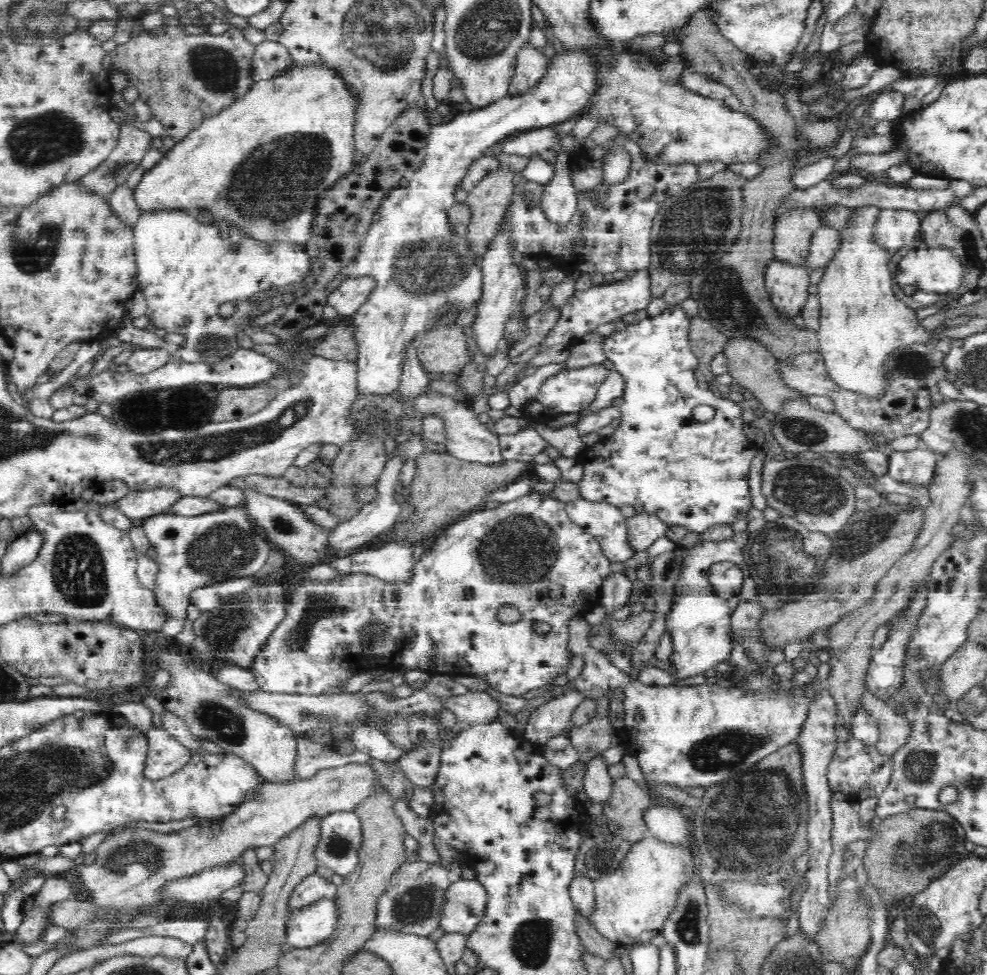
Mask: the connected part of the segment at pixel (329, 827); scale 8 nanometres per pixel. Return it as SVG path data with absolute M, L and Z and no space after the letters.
M340 811L319 820L318 840L313 850L318 865L330 868L334 874L345 880L360 864L360 848L362 846L362 821L354 811Z

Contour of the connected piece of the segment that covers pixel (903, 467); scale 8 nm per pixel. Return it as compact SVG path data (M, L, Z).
M923 447L913 452L894 454L890 460L889 475L892 480L924 490L930 490L940 463L938 455L932 455Z

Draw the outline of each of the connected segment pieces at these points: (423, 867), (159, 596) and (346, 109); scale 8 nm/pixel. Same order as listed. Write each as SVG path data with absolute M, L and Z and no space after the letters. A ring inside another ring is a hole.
M422 861L404 863L390 881L386 884L386 890L378 898L374 913L374 935L381 933L396 933L413 935L414 937L428 937L438 924L440 908L442 908L442 896L446 886L450 884L448 870L438 863Z
M226 508L216 514L204 516L182 516L176 512L160 513L137 522L146 533L147 539L161 552L157 561L160 565L160 574L156 580L156 602L170 609L174 618L186 618L193 614L190 598L192 592L206 585L221 583L241 576L255 575L268 562L272 548L261 533L252 527L245 510Z
M293 64L291 68L283 70L278 76L270 80L259 80L252 83L250 90L238 99L236 103L231 104L226 110L222 110L220 114L212 116L210 119L204 120L198 128L190 132L183 141L173 143L172 148L167 155L152 168L148 170L148 174L144 174L142 181L133 191L134 198L138 201L138 205L143 210L152 210L152 208L185 208L189 212L194 213L197 208L207 209L219 220L226 220L236 224L244 235L251 236L258 241L278 241L288 243L298 243L304 245L311 237L311 222L315 214L315 208L318 206L318 199L322 196L326 189L331 186L346 173L349 173L354 167L355 140L354 130L357 122L358 110L360 110L360 93L354 91L348 81L339 74L337 68L327 66L326 64Z

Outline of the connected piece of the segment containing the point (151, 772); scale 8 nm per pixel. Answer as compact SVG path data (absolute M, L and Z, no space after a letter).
M153 726L145 737L148 745L145 773L150 780L172 776L192 762L193 754L163 727Z

